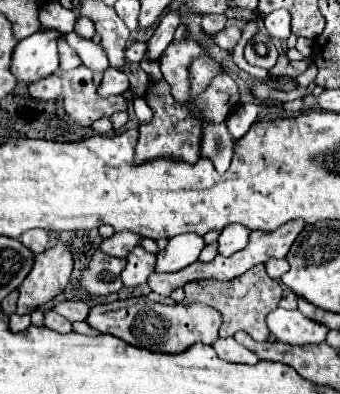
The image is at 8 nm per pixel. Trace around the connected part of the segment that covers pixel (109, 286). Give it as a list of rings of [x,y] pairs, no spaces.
[[[99,249],[93,255],[93,261],[83,273],[83,287],[91,295],[111,295],[117,293],[123,283],[121,283],[121,271],[125,267],[127,259],[117,259],[117,257],[107,257],[107,253],[101,253]]]

